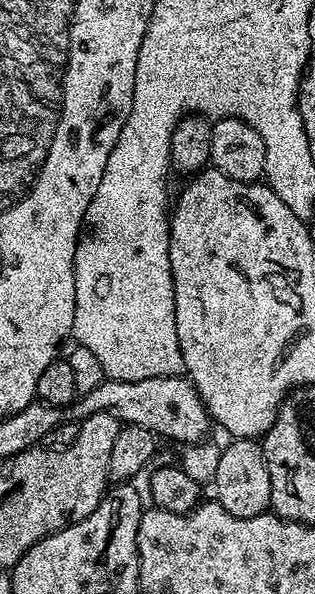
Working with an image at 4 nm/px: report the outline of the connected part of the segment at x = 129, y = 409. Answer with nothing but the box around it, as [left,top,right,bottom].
[67,376,210,446]

